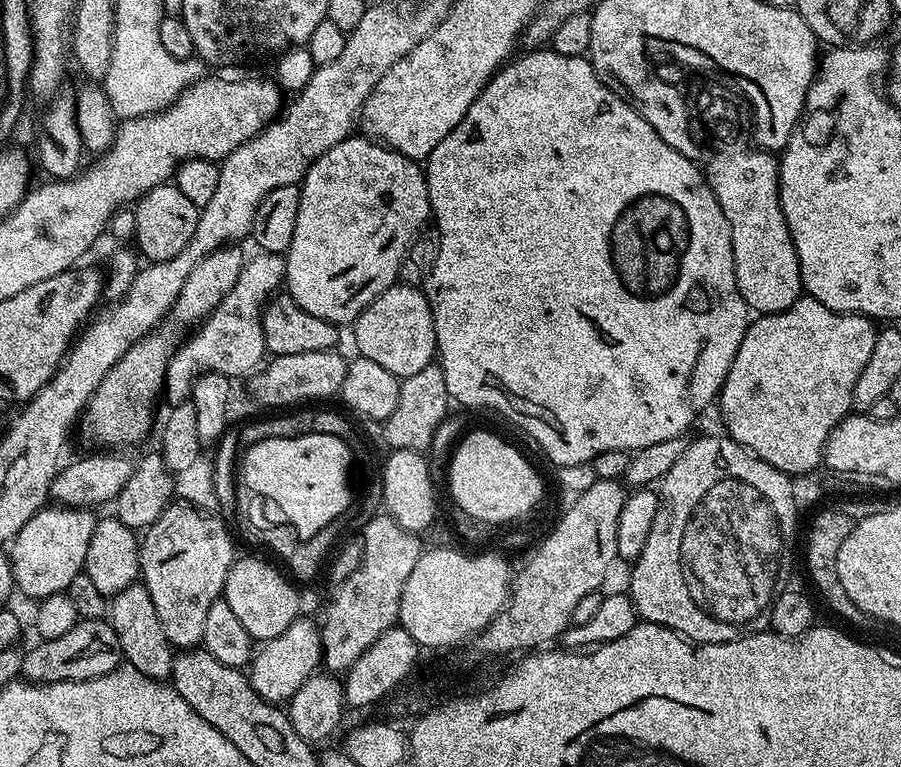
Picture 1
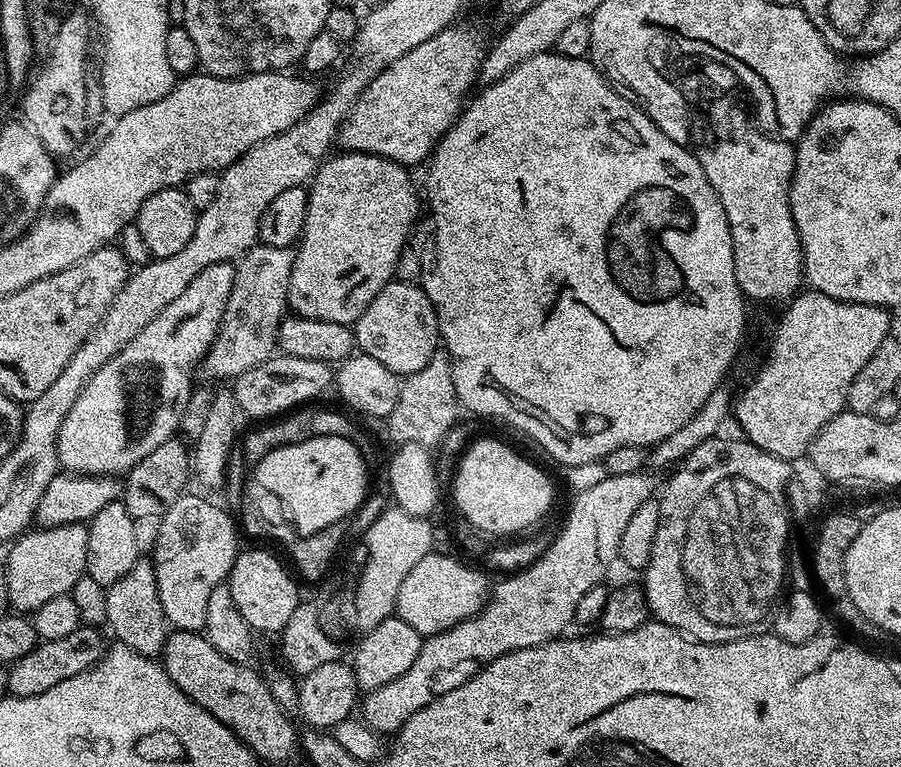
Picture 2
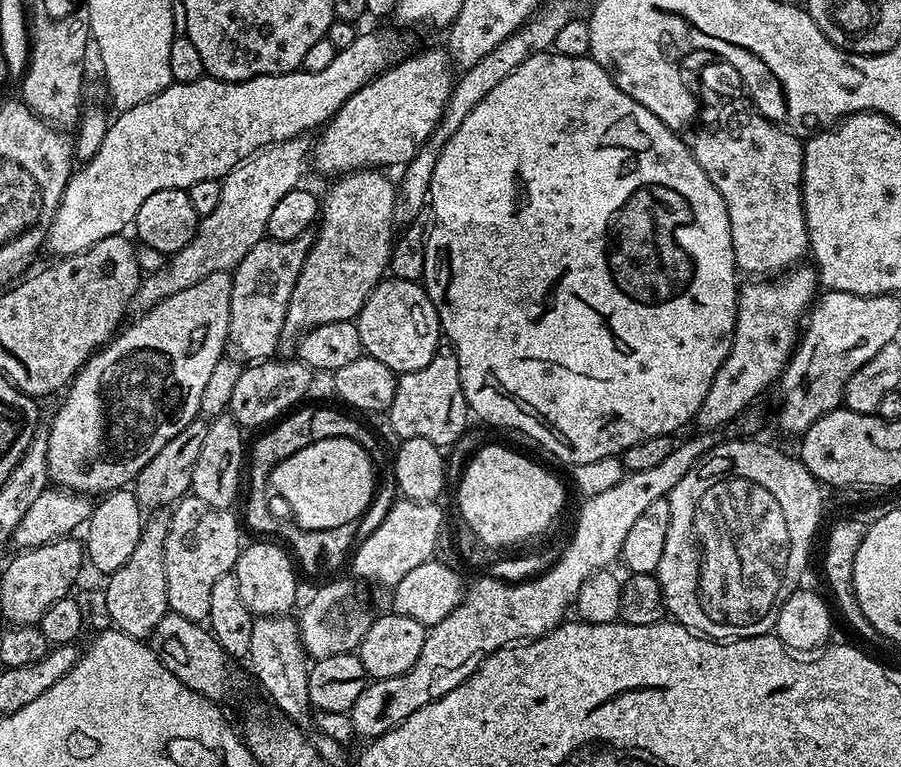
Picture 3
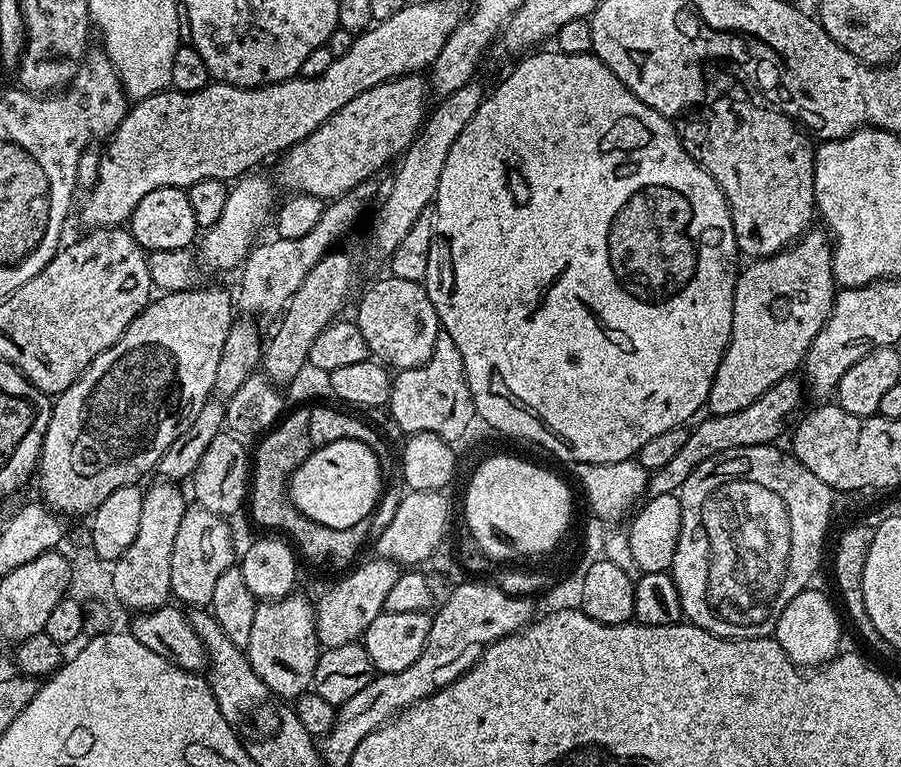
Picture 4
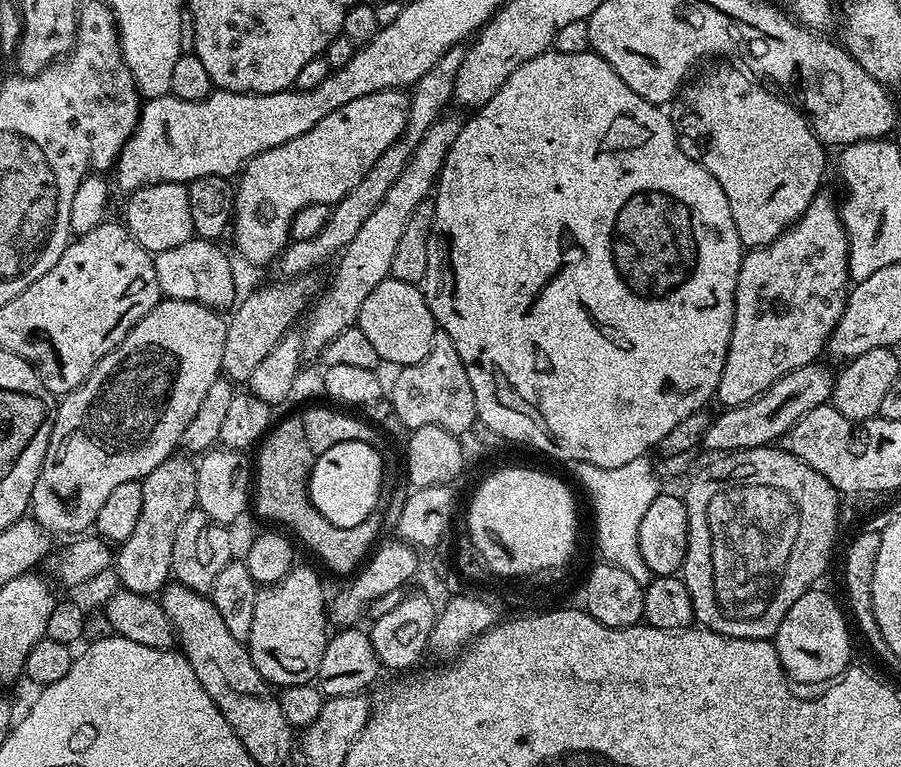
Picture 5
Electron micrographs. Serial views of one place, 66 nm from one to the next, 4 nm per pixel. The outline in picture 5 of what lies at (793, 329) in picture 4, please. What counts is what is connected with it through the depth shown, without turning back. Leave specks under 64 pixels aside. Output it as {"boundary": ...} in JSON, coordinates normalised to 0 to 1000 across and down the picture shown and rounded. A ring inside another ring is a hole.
{"boundary":[[[906,254],[892,278],[867,308],[859,310],[859,316],[825,330],[817,369],[812,439],[794,515],[804,532],[824,529],[824,524],[841,519],[841,514],[863,498],[868,488],[877,488],[877,482],[907,473],[935,415],[943,379],[941,306],[932,287],[929,262],[915,254]]]}

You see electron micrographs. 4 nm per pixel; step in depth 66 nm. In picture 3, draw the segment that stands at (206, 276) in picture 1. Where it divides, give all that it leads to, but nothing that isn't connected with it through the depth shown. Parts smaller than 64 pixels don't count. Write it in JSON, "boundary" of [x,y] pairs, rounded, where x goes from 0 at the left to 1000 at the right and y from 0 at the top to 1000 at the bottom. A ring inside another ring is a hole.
{"boundary":[[[257,355],[233,357],[229,362],[224,362],[224,368],[215,368],[215,373],[211,373],[206,378],[198,378],[198,383],[189,383],[180,394],[163,403],[138,434],[134,432],[128,441],[122,442],[93,473],[92,480],[81,490],[79,501],[74,502],[73,510],[70,512],[71,523],[68,524],[67,533],[58,542],[58,554],[51,559],[53,623],[61,635],[73,636],[77,641],[119,644],[128,641],[130,636],[145,632],[150,627],[151,619],[158,613],[158,608],[162,608],[162,602],[166,602],[166,597],[171,597],[171,592],[175,592],[180,587],[180,581],[184,581],[184,576],[189,576],[189,571],[193,571],[193,566],[206,561],[206,555],[211,555],[211,550],[222,542],[222,525],[224,514],[229,508],[229,497],[233,494],[233,488],[238,488],[238,477],[242,477],[242,472],[250,468],[251,464],[249,454],[251,455],[253,449],[256,382]]]}

